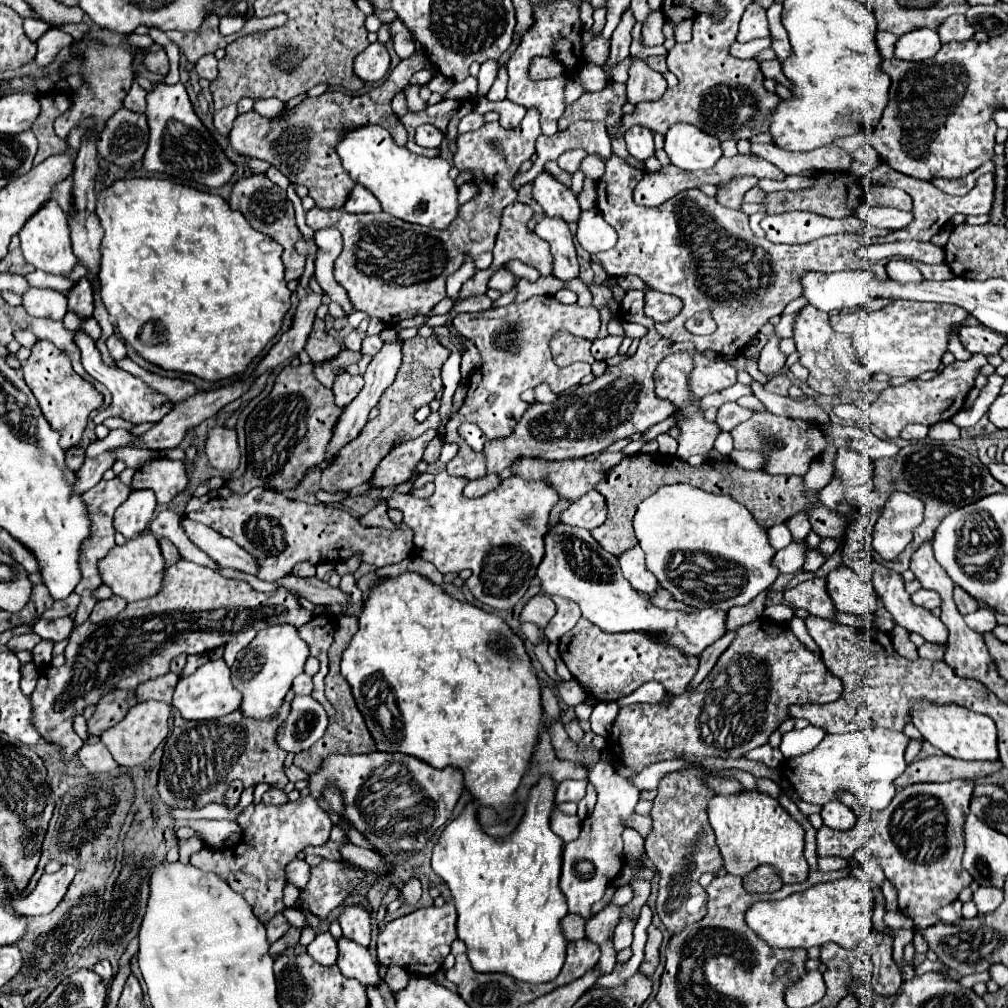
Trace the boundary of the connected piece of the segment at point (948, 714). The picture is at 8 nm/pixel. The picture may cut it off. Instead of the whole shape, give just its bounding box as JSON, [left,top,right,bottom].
[912,701,998,761]

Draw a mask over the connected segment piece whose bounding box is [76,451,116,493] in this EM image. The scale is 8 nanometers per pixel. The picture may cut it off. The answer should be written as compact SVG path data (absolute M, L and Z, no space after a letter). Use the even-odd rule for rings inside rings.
M104 451L96 459L86 459L84 467L78 469L78 483L76 483L76 493L84 493L92 489L104 475L104 471L112 469L116 463L116 455L112 451Z

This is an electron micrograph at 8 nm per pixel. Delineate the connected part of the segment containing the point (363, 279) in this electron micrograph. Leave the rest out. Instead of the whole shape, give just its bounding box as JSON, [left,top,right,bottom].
[306,109,542,325]

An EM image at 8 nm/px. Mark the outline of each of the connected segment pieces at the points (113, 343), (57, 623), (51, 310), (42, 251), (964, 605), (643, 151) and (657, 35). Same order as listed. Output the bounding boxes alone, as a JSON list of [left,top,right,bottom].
[[106,335,126,359],[32,617,74,643],[22,287,68,319],[20,199,78,275],[954,587,978,615],[624,127,654,161],[642,11,664,47]]

